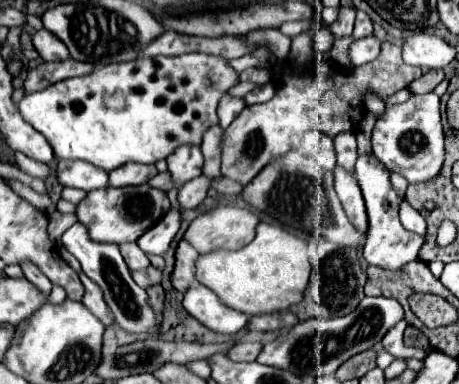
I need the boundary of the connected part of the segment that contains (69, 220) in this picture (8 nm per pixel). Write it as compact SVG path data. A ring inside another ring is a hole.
M56 210L52 216L50 216L50 226L48 226L48 234L50 234L50 240L54 240L54 244L58 246L60 244L60 236L76 222L76 216L74 214L62 214L60 210Z

